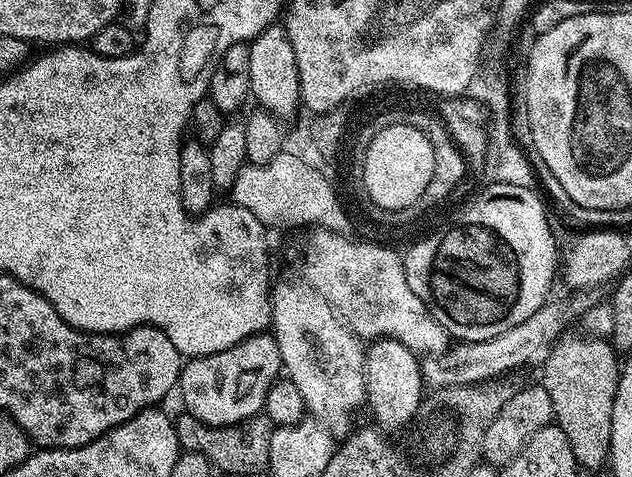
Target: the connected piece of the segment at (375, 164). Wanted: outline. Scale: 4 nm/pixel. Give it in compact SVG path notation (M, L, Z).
M412 125L388 126L374 135L365 153L364 185L370 200L378 207L408 205L416 193L426 191L426 183L434 173L436 148L418 127Z

